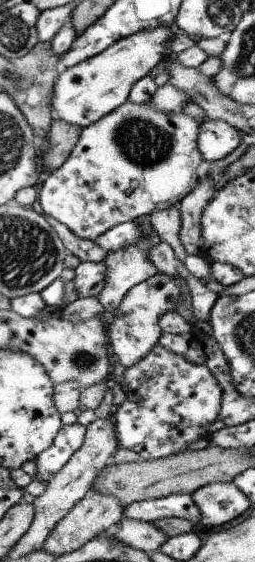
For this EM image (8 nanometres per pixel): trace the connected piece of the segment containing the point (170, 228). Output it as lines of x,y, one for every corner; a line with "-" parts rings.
178,206
152,212
147,217
148,223
153,227
153,230
172,247
174,253
179,259
187,256
187,251
184,249
179,238
181,228
181,213

